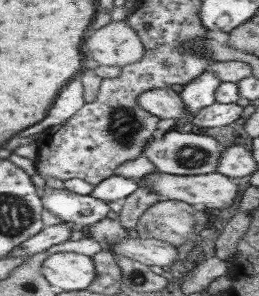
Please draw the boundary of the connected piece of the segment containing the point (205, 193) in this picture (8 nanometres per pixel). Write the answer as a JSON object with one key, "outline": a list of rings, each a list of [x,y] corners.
{"outline":[[[158,171],[140,178],[139,185],[147,187],[152,193],[161,195],[163,199],[182,201],[205,210],[224,209],[232,205],[234,206],[236,197],[238,197],[238,185],[230,177],[222,175],[217,171],[195,176],[172,175]]]}

